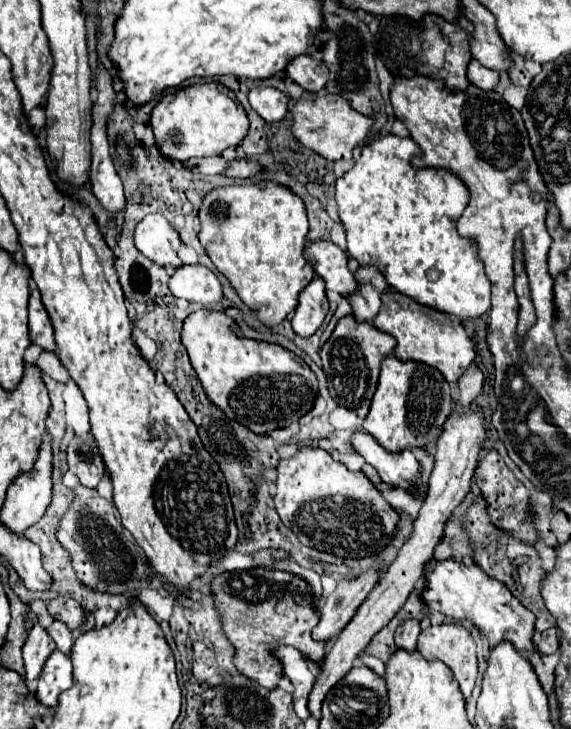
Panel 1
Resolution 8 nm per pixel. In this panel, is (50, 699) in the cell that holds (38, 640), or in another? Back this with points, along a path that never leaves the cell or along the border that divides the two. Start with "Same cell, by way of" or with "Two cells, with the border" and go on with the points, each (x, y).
Two cells, with the border (38, 679), (44, 669), (46, 660), (57, 649)

